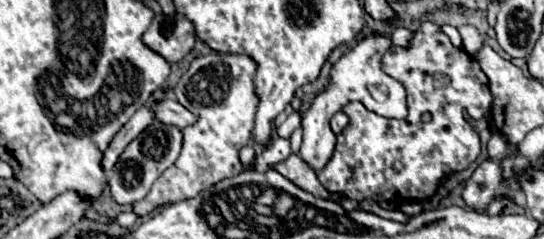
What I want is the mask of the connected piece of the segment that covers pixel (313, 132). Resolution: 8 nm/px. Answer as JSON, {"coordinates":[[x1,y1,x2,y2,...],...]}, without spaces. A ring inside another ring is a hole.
{"coordinates":[[368,36,354,50,344,54,338,64,332,66,332,82,326,92,318,94,306,116,302,118,302,128,304,128,304,142,300,148,300,158,314,170,320,172,326,164,328,158,332,158,332,150,336,146,336,136,330,130,330,118,342,110,344,104,352,100,360,100,368,110,384,116,384,118,404,118,406,116,406,90,400,82,390,78,388,74,382,72,380,68,380,58,386,50,390,50,390,40,386,36]]}

